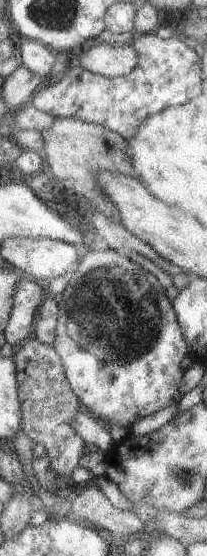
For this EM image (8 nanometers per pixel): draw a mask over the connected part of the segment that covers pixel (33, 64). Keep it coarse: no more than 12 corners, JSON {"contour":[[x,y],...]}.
{"contour":[[23,39],[20,66],[36,76],[52,72],[56,52],[39,40]]}

